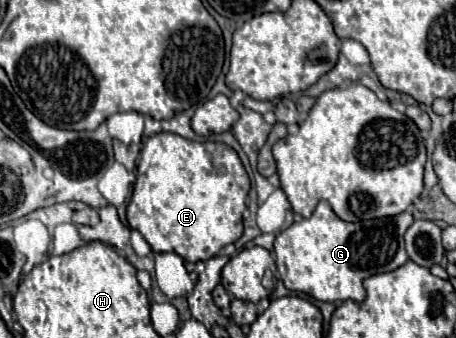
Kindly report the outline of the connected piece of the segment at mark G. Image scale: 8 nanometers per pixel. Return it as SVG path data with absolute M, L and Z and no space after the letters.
M320 201L312 217L302 219L298 223L292 223L288 229L280 231L274 241L274 255L276 255L276 265L278 273L290 291L306 293L312 295L318 301L346 301L352 299L356 303L362 303L366 299L366 291L362 287L362 281L376 275L376 273L386 273L394 271L400 265L408 261L408 255L404 251L404 231L412 225L414 217L404 211L394 217L384 217L384 219L372 219L364 223L346 223L342 221L328 203Z

